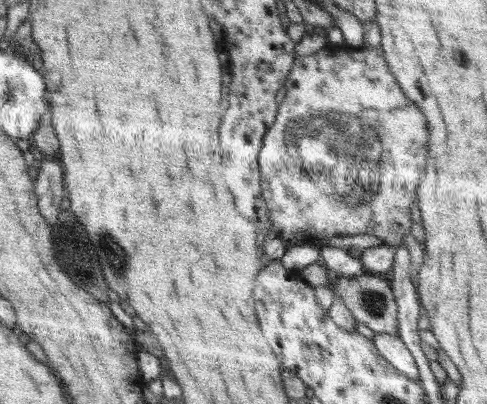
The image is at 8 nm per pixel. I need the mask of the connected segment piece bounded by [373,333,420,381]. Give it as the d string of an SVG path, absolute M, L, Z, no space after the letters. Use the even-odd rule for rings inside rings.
M376 333L373 340L376 348L378 348L378 352L380 352L396 370L399 370L404 376L412 380L419 380L420 376L416 361L399 336Z

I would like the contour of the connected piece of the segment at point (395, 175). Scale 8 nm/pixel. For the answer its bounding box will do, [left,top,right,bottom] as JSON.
[258,45,428,248]

